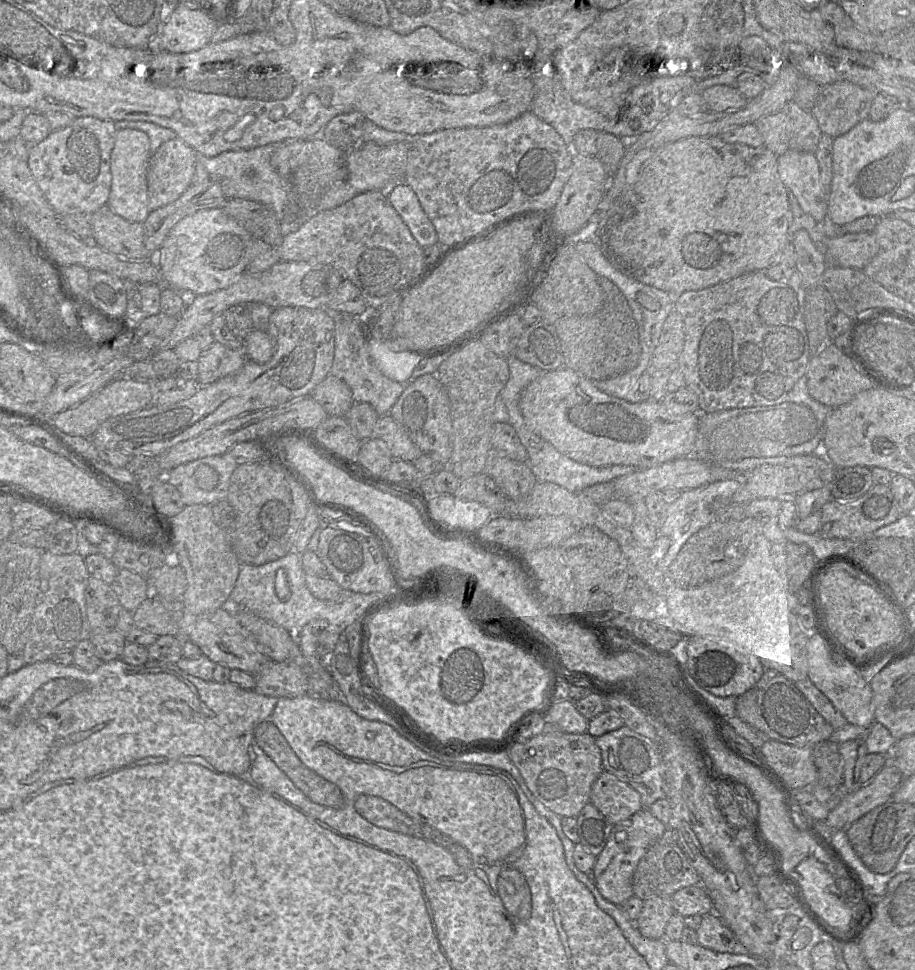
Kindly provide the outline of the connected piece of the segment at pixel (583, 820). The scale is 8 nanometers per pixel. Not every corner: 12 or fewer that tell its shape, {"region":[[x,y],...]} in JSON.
{"region":[[590,802],[576,819],[579,843],[597,857],[613,825]]}

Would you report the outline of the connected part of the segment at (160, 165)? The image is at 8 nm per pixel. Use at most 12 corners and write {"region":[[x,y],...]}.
{"region":[[178,137],[152,153],[150,212],[187,190],[197,152]]}

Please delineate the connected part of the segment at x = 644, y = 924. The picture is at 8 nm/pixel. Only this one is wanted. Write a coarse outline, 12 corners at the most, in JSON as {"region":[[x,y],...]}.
{"region":[[670,897],[643,900],[634,922],[645,938],[664,939]]}

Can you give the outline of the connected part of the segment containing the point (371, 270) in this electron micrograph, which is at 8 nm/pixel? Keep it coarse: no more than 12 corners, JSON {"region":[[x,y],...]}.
{"region":[[381,191],[308,219],[280,261],[331,265],[367,313],[426,264]]}

